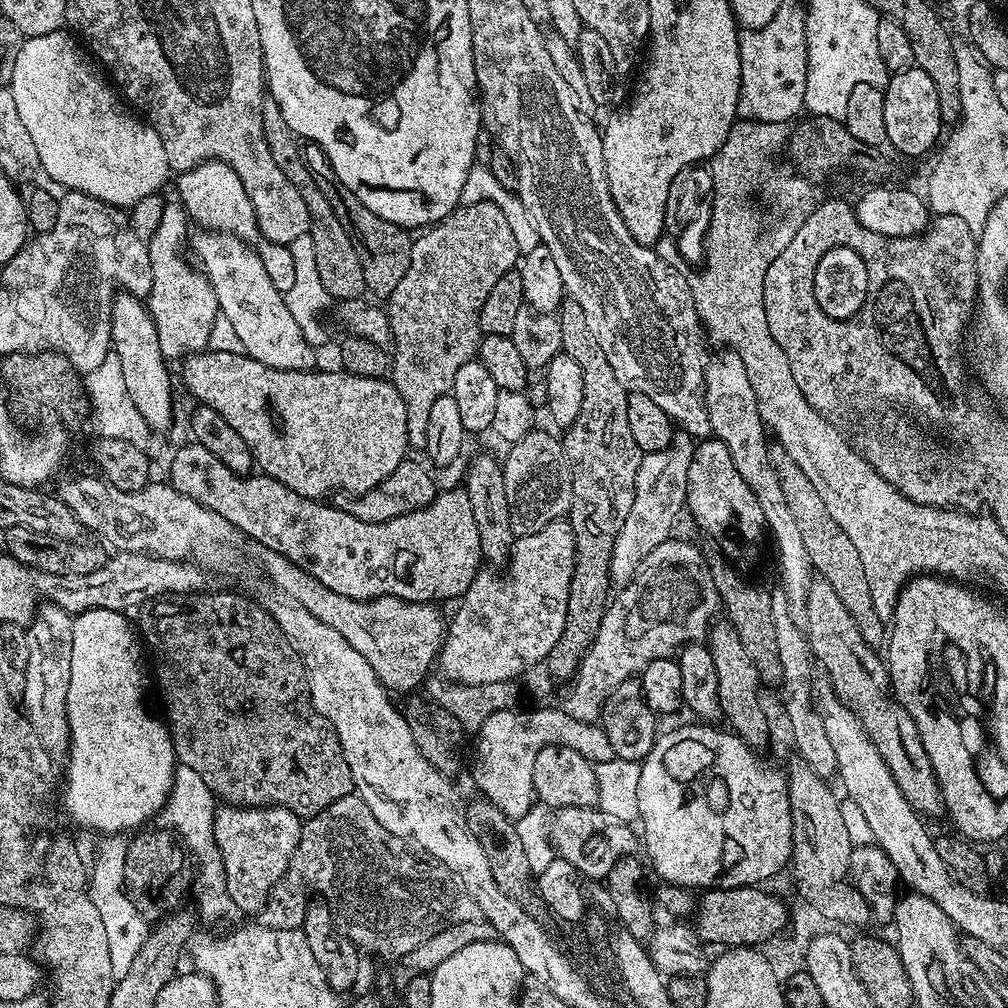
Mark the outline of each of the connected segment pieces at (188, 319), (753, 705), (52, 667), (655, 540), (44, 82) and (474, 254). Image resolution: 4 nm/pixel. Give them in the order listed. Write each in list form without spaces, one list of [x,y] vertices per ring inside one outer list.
[[[179,202],[165,203],[162,218],[150,238],[150,270],[152,271],[152,289],[146,297],[146,307],[156,327],[158,346],[165,361],[179,361],[182,354],[203,352],[207,349],[207,339],[214,324],[214,318],[220,311],[218,298],[210,286],[203,271],[191,268],[184,261],[186,236],[184,240],[184,222],[187,223],[184,205]]]
[[[720,618],[715,621],[707,641],[710,654],[714,658],[714,667],[718,674],[718,702],[723,719],[729,720],[731,731],[739,736],[749,748],[761,750],[768,744],[768,716],[760,705],[760,691],[762,685],[760,675],[746,655],[742,646],[742,638],[734,630],[734,626],[727,619]]]
[[[44,606],[33,616],[26,631],[30,642],[30,662],[24,667],[24,713],[34,726],[42,746],[53,758],[68,751],[70,722],[68,721],[68,691],[70,690],[70,658],[74,650],[73,613],[55,606]]]
[[[680,430],[673,435],[670,446],[666,450],[645,452],[634,490],[634,506],[630,506],[630,515],[626,518],[626,526],[618,534],[614,542],[614,550],[610,558],[610,574],[613,589],[625,588],[634,578],[638,566],[642,566],[642,558],[650,554],[662,542],[673,535],[672,527],[676,524],[680,512],[685,511],[688,495],[686,494],[686,474],[690,470],[690,462],[694,451],[693,437]]]
[[[64,30],[25,39],[22,50],[18,50],[18,62],[14,62],[14,78],[10,85],[18,115],[38,150],[45,177],[57,180],[61,189],[85,192],[95,200],[129,209],[142,198],[157,195],[167,182],[170,169],[166,149],[152,125],[126,107],[113,85],[96,73],[97,65],[87,55],[84,57],[79,47],[77,37]]]
[[[490,201],[460,204],[439,224],[431,225],[413,239],[410,266],[402,282],[398,282],[398,286],[394,286],[392,293],[386,297],[386,311],[392,331],[390,382],[398,390],[406,408],[409,449],[423,450],[426,446],[426,421],[430,419],[430,406],[434,406],[438,398],[451,393],[454,374],[458,374],[460,367],[477,355],[477,345],[482,339],[482,302],[486,302],[498,278],[517,267],[521,256],[506,215],[502,208]]]

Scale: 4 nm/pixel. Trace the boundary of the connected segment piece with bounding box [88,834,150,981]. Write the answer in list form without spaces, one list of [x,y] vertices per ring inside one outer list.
[[[104,834],[99,839],[96,857],[90,860],[88,893],[102,917],[102,927],[106,930],[106,942],[110,949],[110,967],[114,969],[114,978],[118,981],[126,978],[134,958],[138,958],[138,950],[142,950],[142,942],[146,942],[150,924],[142,918],[138,906],[130,902],[130,894],[126,890],[126,854],[129,841],[120,834]]]

